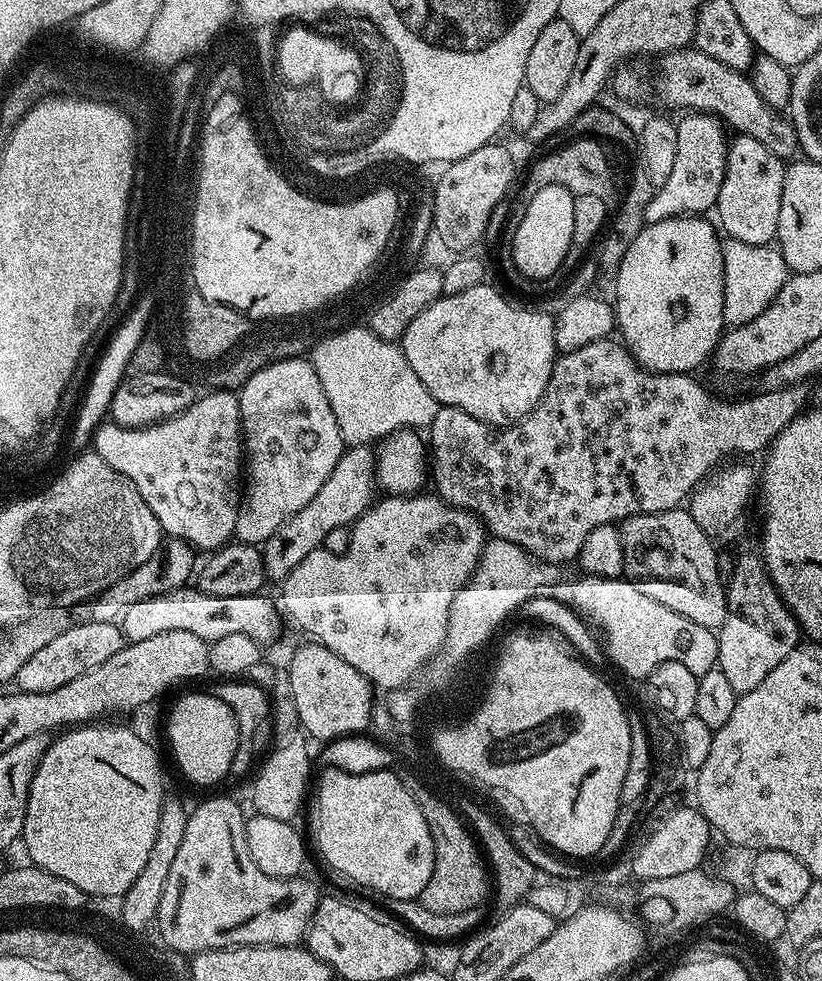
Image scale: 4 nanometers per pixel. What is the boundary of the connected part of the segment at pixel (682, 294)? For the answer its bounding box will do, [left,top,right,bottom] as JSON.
[614,216,725,374]

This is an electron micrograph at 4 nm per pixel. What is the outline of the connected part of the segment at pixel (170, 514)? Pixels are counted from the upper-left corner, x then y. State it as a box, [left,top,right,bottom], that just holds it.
[94,390,242,549]

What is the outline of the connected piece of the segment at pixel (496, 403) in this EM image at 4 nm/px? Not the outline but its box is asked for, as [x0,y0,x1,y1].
[398,283,558,426]

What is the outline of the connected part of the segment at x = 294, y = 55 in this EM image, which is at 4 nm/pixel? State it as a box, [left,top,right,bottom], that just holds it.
[275,26,363,100]

